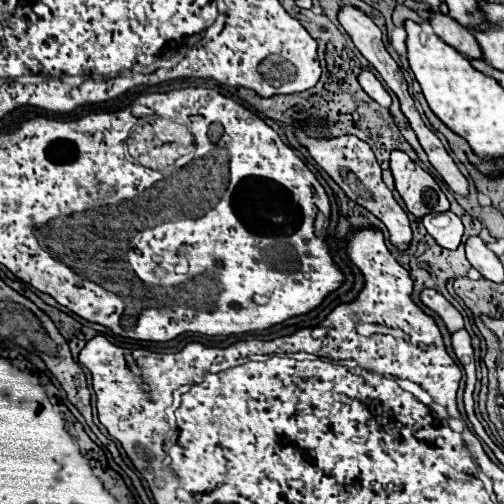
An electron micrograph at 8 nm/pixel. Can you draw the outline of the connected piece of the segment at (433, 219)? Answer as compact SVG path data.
M454 212L444 214L426 214L422 218L422 224L426 226L428 234L446 250L456 250L462 240L462 220Z

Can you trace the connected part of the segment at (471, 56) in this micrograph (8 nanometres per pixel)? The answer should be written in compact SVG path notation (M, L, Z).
M432 12L430 16L430 24L434 28L434 34L448 42L448 46L452 46L454 50L458 50L460 54L464 54L468 60L484 60L482 48L478 44L478 40L474 38L474 34L470 30L464 30L464 26L456 24L454 18L444 16L444 14L436 14Z

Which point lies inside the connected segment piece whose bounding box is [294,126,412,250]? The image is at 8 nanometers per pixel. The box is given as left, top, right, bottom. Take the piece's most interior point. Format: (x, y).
(351, 164)

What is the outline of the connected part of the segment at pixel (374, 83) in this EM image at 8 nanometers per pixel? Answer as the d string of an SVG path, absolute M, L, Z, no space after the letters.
M362 70L362 72L358 74L358 82L360 82L360 86L364 88L364 92L366 92L372 100L376 100L376 102L378 102L380 106L384 106L384 108L390 106L390 102L392 102L390 94L384 90L384 86L378 82L378 78L376 78L370 70Z

